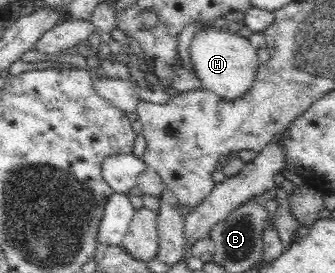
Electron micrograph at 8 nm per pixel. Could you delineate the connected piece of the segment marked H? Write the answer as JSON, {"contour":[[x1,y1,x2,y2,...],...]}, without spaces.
{"contour":[[202,24,191,39,189,48,192,71,206,90,232,101,244,95,253,85,259,63,257,49,250,38,231,33,223,27]]}

